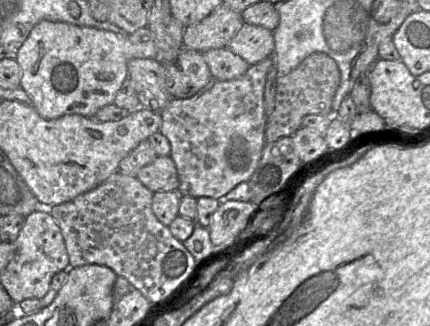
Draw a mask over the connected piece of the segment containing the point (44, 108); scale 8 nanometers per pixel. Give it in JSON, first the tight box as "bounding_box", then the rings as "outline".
{"bounding_box":[16,20,156,119],"outline":[[[41,20],[34,25],[17,51],[16,61],[21,69],[20,87],[31,99],[31,105],[44,119],[55,119],[67,114],[93,117],[100,108],[113,103],[122,83],[128,78],[129,60],[154,59],[155,56],[156,46],[148,26],[130,34],[118,34],[95,27]]]}

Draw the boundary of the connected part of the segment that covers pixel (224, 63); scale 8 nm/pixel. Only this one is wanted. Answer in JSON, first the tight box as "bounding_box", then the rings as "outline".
{"bounding_box":[199,48,249,81],"outline":[[[228,48],[210,49],[199,53],[203,54],[203,58],[214,80],[224,81],[238,78],[243,75],[249,67],[247,62],[238,55],[234,54]]]}

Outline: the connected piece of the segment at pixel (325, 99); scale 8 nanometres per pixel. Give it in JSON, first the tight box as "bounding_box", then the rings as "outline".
{"bounding_box":[265,52,340,143],"outline":[[[321,52],[311,53],[289,74],[277,78],[274,108],[265,126],[265,142],[272,143],[283,137],[292,137],[307,115],[333,116],[332,100],[340,79],[336,62]]]}

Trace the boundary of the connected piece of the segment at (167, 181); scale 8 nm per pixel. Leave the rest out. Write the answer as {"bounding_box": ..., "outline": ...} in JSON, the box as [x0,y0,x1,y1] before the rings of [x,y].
{"bounding_box":[136,156,179,193],"outline":[[[157,156],[141,168],[136,177],[153,193],[177,191],[179,188],[177,169],[170,156]]]}

